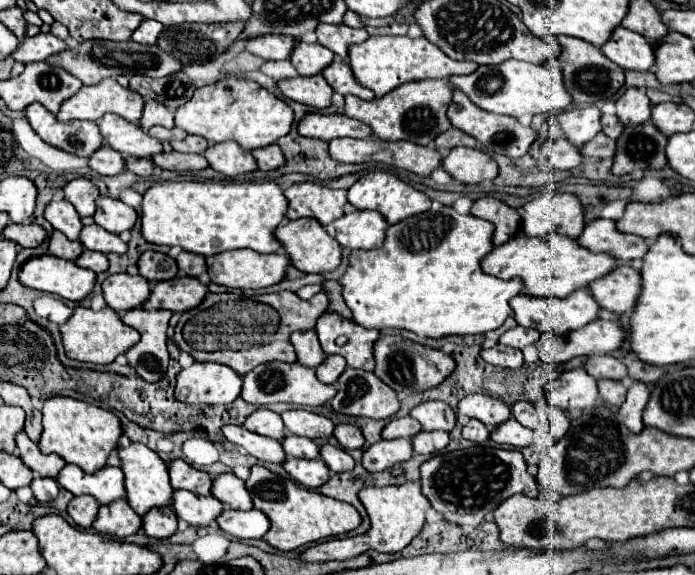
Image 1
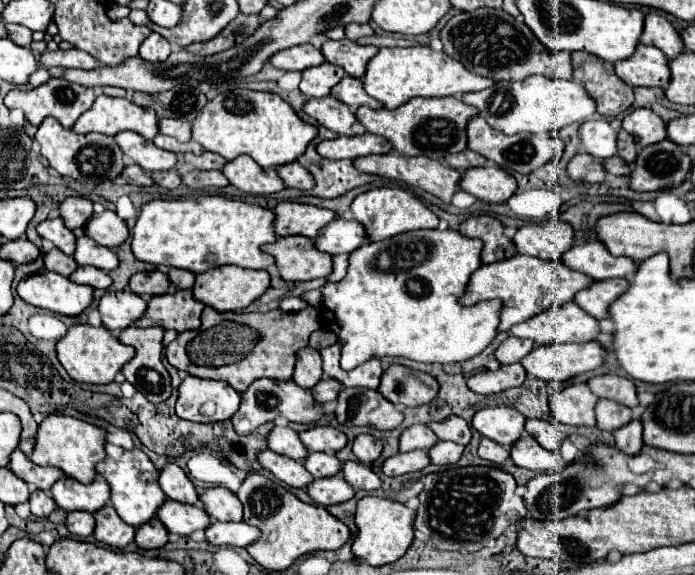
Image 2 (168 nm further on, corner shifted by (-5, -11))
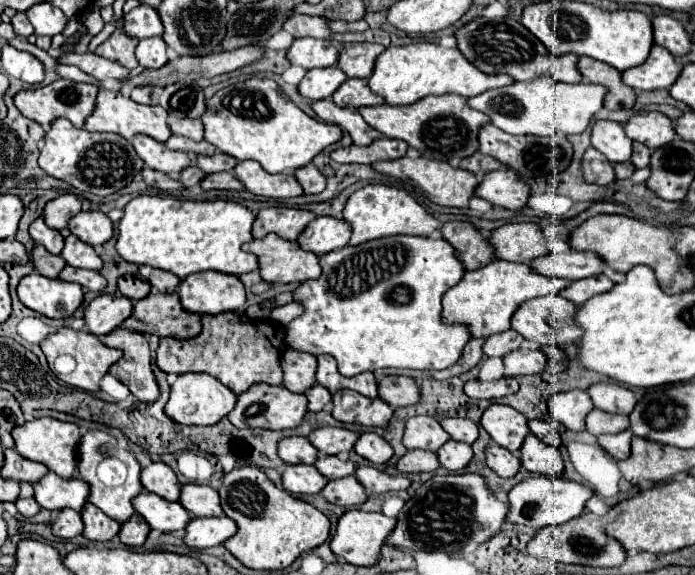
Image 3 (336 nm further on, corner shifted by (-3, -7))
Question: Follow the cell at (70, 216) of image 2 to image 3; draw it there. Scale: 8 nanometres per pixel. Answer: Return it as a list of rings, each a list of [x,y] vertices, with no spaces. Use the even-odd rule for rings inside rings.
[[[64,193],[64,195],[48,201],[48,205],[44,207],[44,219],[46,219],[48,227],[60,231],[80,211],[82,211],[82,201],[74,193]]]

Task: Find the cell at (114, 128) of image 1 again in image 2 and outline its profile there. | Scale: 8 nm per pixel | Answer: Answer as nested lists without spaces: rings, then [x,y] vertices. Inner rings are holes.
[[[122,131],[116,137],[116,143],[122,147],[124,155],[140,165],[144,171],[152,173],[152,171],[170,171],[174,169],[178,157],[176,153],[158,149],[152,141],[146,141],[144,137],[140,137],[138,133],[130,133],[130,131]]]

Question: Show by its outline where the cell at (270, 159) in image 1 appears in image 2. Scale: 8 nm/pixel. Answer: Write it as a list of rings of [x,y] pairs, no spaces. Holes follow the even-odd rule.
[[[290,163],[286,167],[278,167],[276,169],[278,175],[282,177],[282,181],[288,185],[288,187],[294,187],[294,189],[302,189],[302,191],[310,191],[314,187],[314,177],[308,169],[304,169],[300,163]]]

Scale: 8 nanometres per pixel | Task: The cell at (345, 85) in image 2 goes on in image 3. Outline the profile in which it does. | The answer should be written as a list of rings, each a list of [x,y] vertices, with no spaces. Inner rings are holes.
[[[346,79],[332,95],[334,103],[340,107],[364,107],[364,105],[382,105],[384,99],[370,91],[366,79]]]

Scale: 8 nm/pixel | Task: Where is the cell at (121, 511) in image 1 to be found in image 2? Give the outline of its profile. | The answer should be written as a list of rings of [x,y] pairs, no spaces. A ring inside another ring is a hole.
[[[104,505],[102,509],[98,509],[94,513],[94,519],[96,519],[96,527],[94,527],[96,541],[100,541],[104,545],[110,545],[110,547],[122,549],[134,539],[136,529],[130,527],[128,523],[124,523],[118,517],[118,513],[114,511],[114,507]]]

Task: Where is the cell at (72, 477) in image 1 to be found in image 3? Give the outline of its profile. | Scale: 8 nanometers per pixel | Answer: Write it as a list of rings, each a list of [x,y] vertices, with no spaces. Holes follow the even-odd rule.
[[[48,471],[38,483],[34,483],[34,497],[44,509],[74,509],[82,511],[88,503],[88,483],[82,479],[62,479]]]

